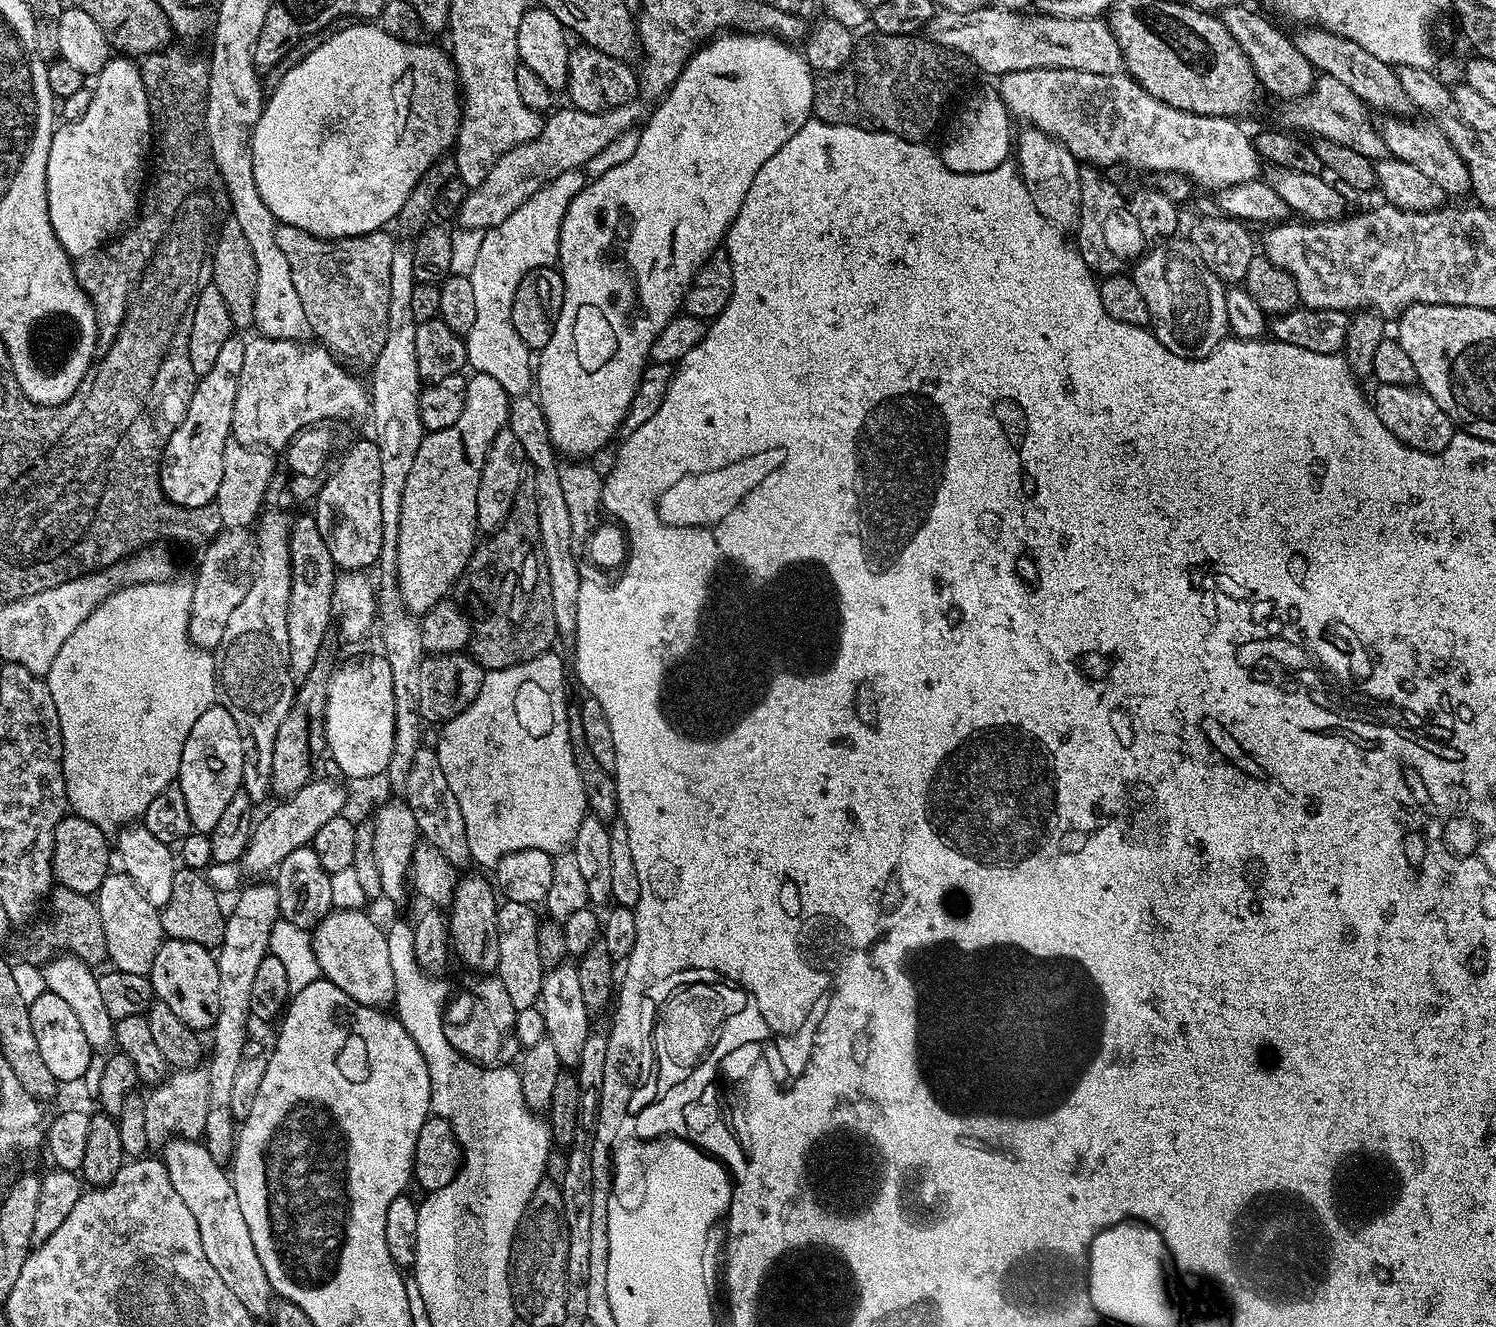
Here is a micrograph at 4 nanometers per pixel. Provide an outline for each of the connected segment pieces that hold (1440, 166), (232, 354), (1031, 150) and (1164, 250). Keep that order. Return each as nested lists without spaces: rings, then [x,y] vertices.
[[[1388,114],[1383,117],[1384,124],[1379,125],[1380,136],[1384,139],[1384,147],[1391,155],[1398,157],[1402,162],[1410,162],[1422,174],[1428,175],[1438,186],[1442,186],[1445,197],[1468,196],[1472,191],[1470,182],[1470,170],[1466,170],[1466,162],[1454,150],[1454,146],[1442,134],[1442,130],[1436,124],[1427,119],[1412,120],[1413,118],[1401,118],[1395,114]]]
[[[236,334],[222,342],[222,351],[218,354],[218,359],[205,376],[197,379],[190,406],[164,448],[164,456],[160,459],[160,488],[164,491],[164,497],[179,508],[206,506],[216,499],[218,485],[222,482],[222,450],[226,450],[226,442],[232,434],[234,398],[238,398],[238,378],[242,374],[242,362],[246,358],[244,346],[245,341],[239,340],[239,335]]]
[[[1024,126],[1021,129],[1014,140],[1014,160],[1030,198],[1034,198],[1034,206],[1057,228],[1075,229],[1080,223],[1081,161],[1074,154],[1070,154],[1066,146],[1062,146],[1046,133],[1039,132],[1037,128]]]
[[[1168,238],[1149,247],[1152,249],[1135,261],[1136,269],[1131,269],[1130,275],[1138,290],[1142,290],[1142,298],[1146,298],[1150,328],[1158,342],[1170,354],[1197,360],[1212,353],[1229,335],[1226,285],[1206,266],[1191,239],[1180,239]]]

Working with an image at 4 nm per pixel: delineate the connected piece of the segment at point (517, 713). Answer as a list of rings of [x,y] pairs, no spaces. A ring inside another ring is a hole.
[[[550,651],[531,659],[530,662],[515,664],[512,667],[489,669],[483,678],[482,690],[478,690],[478,698],[466,706],[452,720],[443,725],[440,732],[440,741],[434,744],[438,762],[441,763],[442,771],[446,774],[447,782],[458,800],[459,809],[462,812],[462,819],[466,826],[466,842],[469,843],[469,854],[473,861],[480,863],[484,870],[495,869],[502,857],[514,850],[542,850],[559,854],[573,843],[578,828],[588,809],[586,790],[582,786],[582,778],[578,766],[574,766],[574,750],[570,746],[570,734],[568,733],[568,709],[570,701],[564,693],[566,688],[564,664],[555,651]]]

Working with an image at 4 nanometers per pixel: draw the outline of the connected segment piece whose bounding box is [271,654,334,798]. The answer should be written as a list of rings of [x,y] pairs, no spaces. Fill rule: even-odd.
[[[321,654],[314,662],[308,677],[296,688],[290,710],[278,726],[274,737],[274,770],[272,771],[272,789],[277,797],[293,796],[302,786],[313,779],[312,767],[316,764],[316,752],[323,753],[324,742],[324,703],[328,693],[328,683],[334,671],[334,663],[328,654]]]

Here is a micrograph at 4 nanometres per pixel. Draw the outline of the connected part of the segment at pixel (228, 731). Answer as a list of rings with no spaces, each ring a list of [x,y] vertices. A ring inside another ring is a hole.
[[[217,702],[206,710],[206,714],[199,716],[198,722],[194,722],[186,738],[186,746],[182,746],[178,783],[186,797],[186,811],[190,814],[195,831],[210,833],[214,830],[230,798],[241,791],[241,782],[242,738],[230,710],[226,710],[223,703]]]

